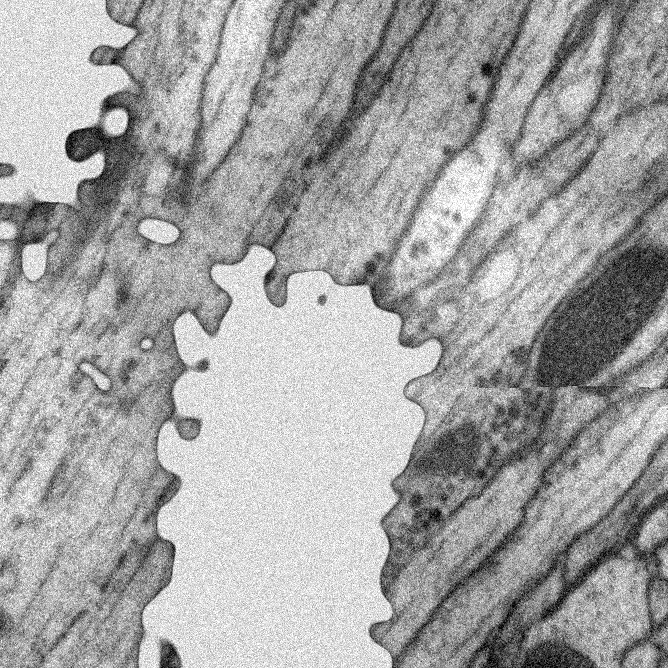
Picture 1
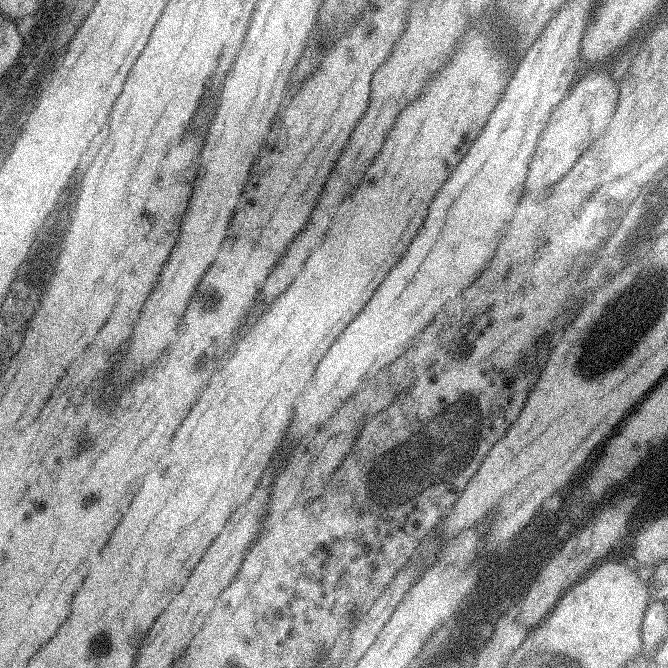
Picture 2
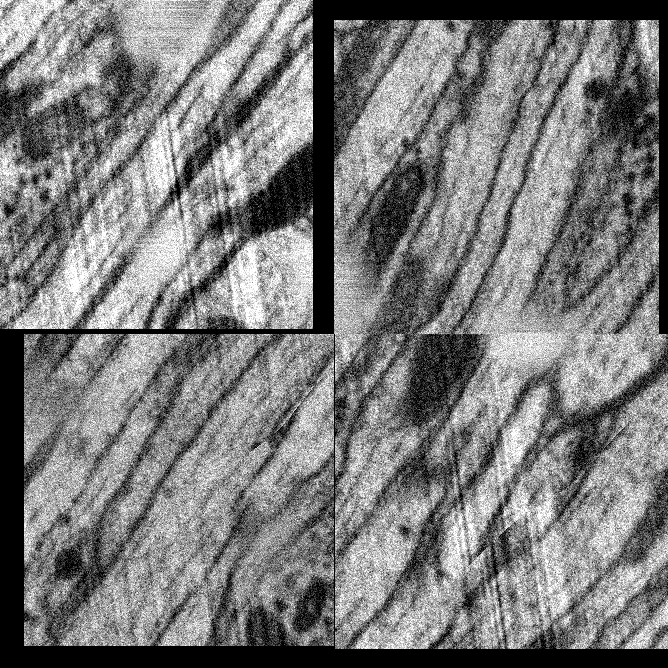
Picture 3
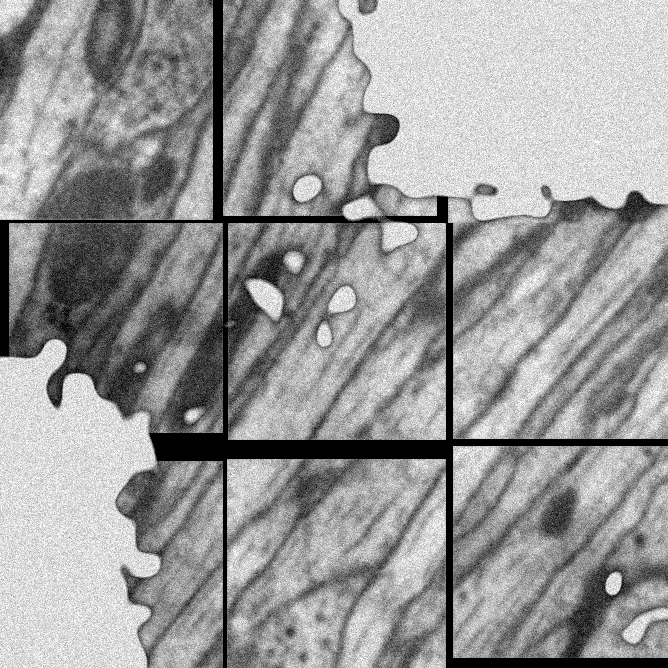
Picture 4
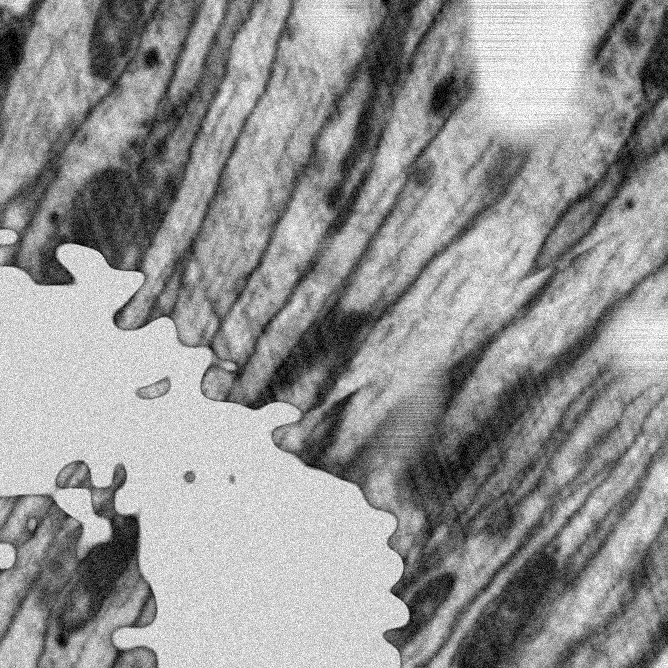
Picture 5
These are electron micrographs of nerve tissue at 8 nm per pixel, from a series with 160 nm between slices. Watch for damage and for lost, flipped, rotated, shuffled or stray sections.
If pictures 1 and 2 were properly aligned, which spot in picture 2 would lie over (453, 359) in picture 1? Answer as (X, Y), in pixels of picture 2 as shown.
(473, 359)

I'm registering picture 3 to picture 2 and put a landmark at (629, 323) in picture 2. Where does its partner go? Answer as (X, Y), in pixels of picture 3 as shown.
(640, 627)

